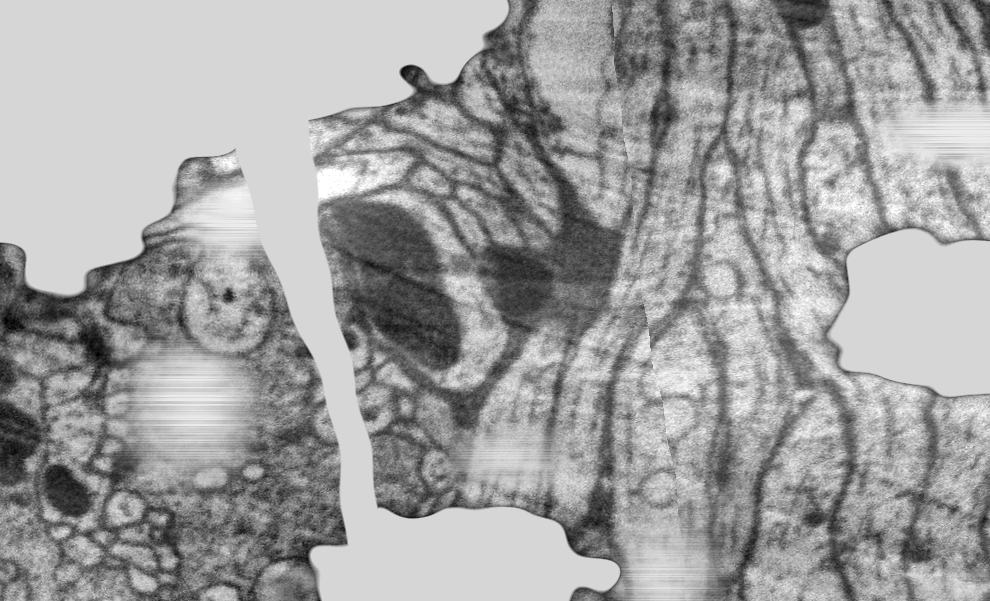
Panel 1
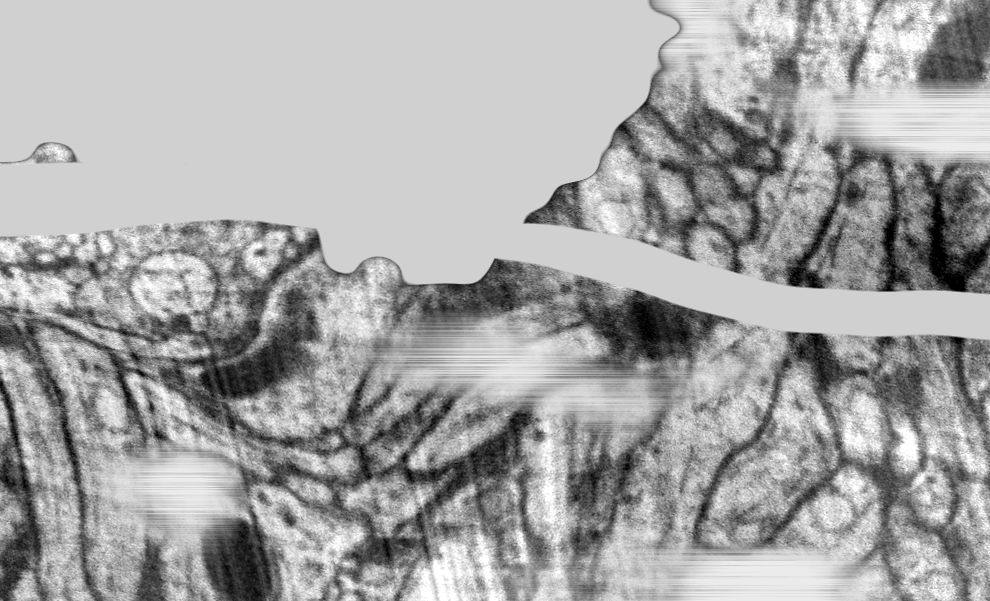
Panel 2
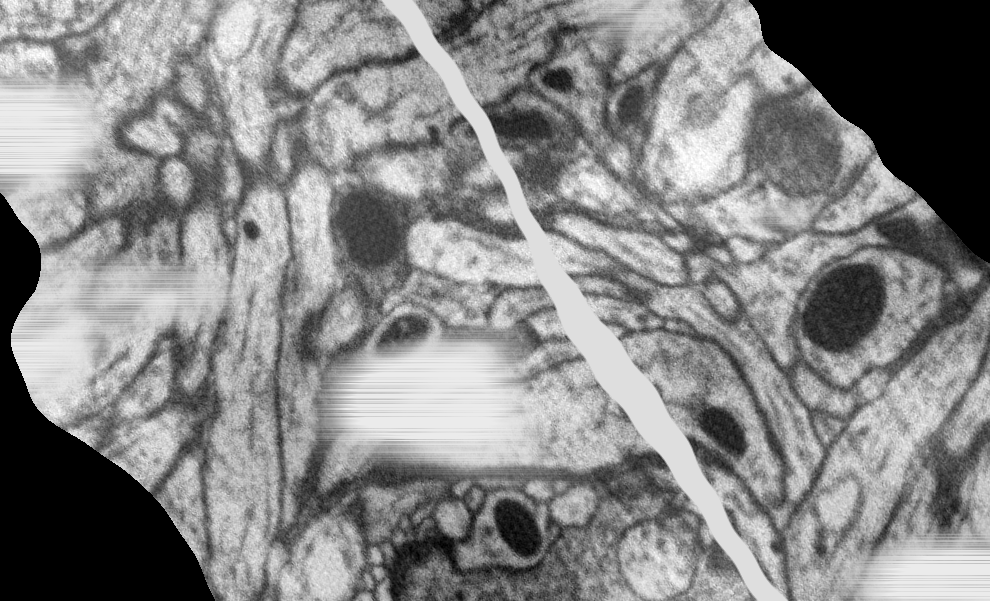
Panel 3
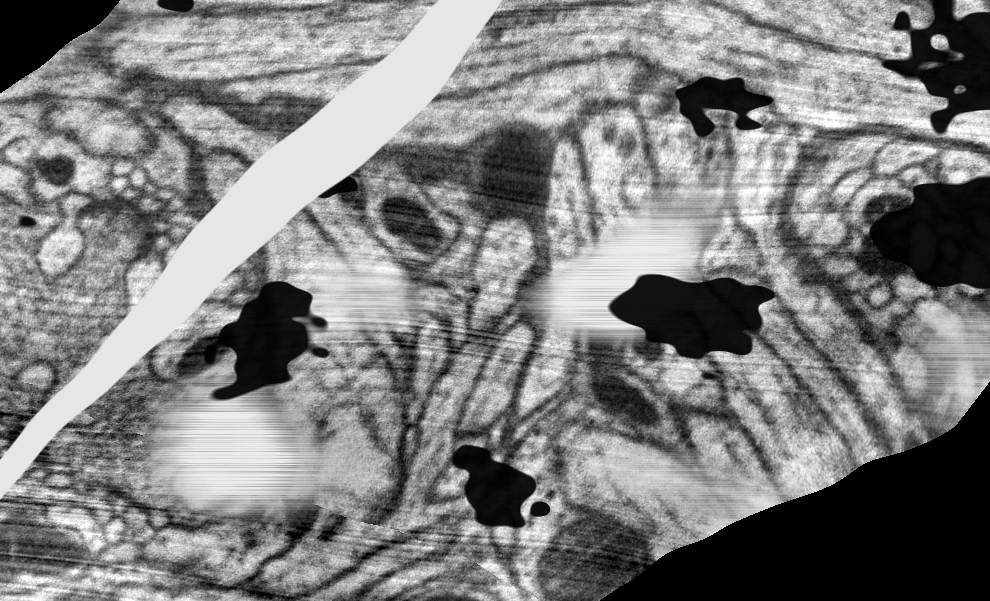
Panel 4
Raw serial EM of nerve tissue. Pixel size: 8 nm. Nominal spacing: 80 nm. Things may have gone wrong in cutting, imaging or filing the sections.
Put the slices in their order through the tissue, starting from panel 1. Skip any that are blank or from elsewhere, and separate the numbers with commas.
1, 2, 3, 4

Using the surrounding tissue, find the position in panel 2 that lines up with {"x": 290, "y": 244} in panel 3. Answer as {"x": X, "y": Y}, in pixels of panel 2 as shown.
{"x": 704, "y": 221}

